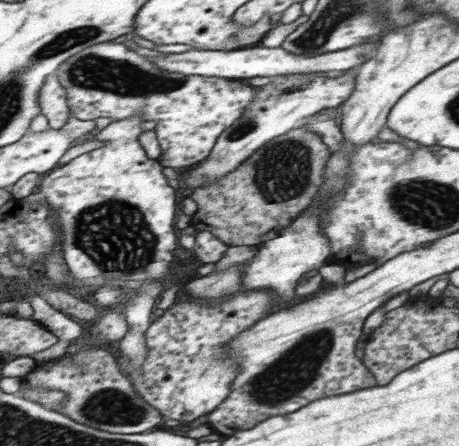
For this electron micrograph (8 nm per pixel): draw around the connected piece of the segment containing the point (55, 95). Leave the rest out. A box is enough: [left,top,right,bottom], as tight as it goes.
[40,73,69,130]

